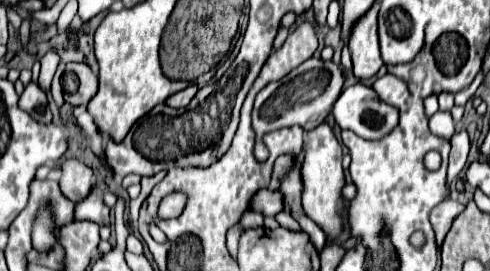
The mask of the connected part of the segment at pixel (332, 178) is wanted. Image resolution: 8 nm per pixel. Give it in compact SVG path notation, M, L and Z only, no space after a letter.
M326 123L318 125L304 139L302 179L304 179L304 193L302 193L304 211L326 233L328 243L334 243L334 239L346 227L346 205L342 197L342 187L346 185L346 177L342 169L342 145Z

